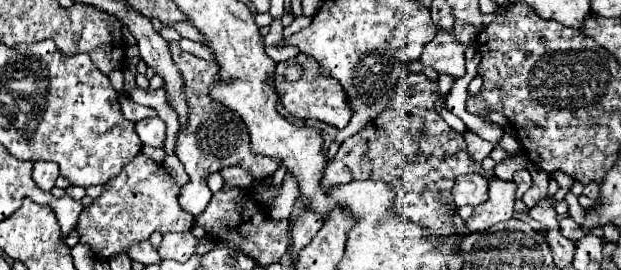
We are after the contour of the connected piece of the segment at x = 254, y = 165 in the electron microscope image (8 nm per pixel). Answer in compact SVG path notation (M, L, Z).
M169 42L169 52L183 76L185 98L187 98L187 106L189 106L187 124L183 130L179 130L177 146L175 146L175 154L181 160L181 164L185 166L185 172L189 174L189 182L181 188L179 204L189 214L199 216L209 202L209 192L199 192L199 186L201 186L201 190L207 188L203 180L211 172L219 172L227 166L241 166L241 168L249 170L257 180L263 180L263 178L275 174L275 170L281 164L277 164L277 160L269 160L269 156L253 156L249 152L249 134L247 134L243 120L235 112L223 108L223 104L217 104L209 96L209 84L213 82L213 76L217 76L217 64L205 62L189 52L183 52L177 42Z

